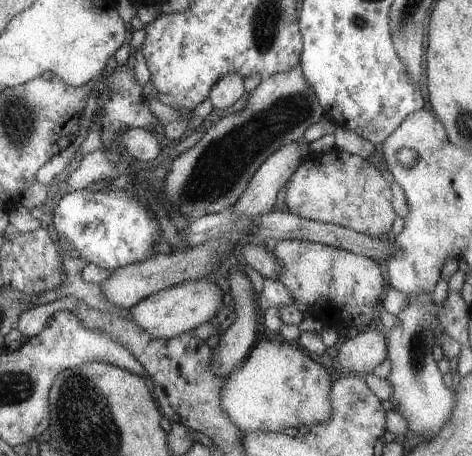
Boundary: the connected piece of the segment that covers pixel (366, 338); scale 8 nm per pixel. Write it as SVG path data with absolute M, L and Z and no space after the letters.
M373 324L359 330L357 335L345 339L335 357L334 366L338 368L339 372L342 374L355 373L364 378L385 358L387 355L386 334L388 331L381 331L380 334L376 329Z

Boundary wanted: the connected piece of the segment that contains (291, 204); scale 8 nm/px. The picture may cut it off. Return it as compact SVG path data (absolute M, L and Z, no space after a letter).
M335 146L326 153L313 153L303 158L284 185L283 200L289 213L304 219L345 227L368 237L384 238L396 216L391 207L389 183L383 179L377 168L368 159L349 154Z

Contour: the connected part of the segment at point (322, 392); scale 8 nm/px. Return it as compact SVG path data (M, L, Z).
M261 340L248 350L248 354L243 358L243 362L238 370L227 375L226 384L220 389L220 403L222 404L222 409L226 412L226 415L240 430L241 434L245 434L247 431L281 433L285 428L298 428L301 424L309 427L320 425L327 421L331 414L330 388L332 387L332 382L329 378L329 372L330 370L325 369L323 366L319 365L319 363L315 362L313 357L304 352L297 344L293 344L292 342L287 343L285 340L281 342Z

